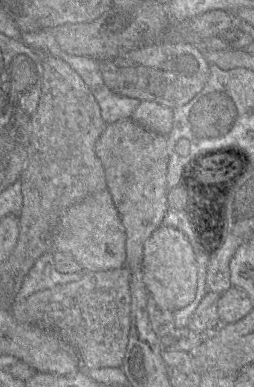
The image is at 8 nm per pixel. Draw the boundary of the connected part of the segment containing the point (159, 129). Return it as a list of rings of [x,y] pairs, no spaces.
[[[141,101],[131,118],[151,132],[167,136],[173,127],[173,109],[155,102]]]

